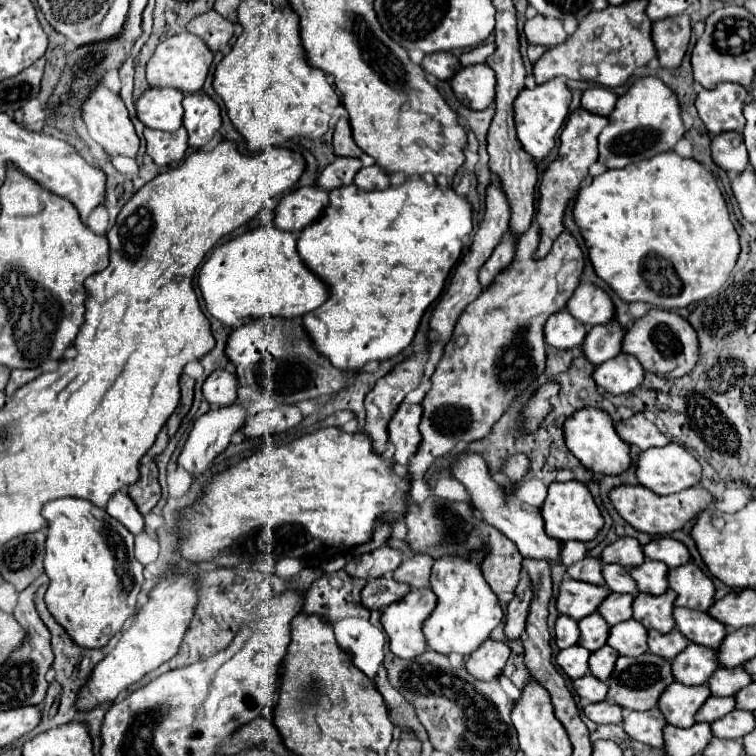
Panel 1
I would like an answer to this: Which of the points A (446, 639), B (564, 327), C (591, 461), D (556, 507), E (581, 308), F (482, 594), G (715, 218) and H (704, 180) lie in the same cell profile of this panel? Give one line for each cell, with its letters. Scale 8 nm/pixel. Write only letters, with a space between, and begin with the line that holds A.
A F
B
C
D
E
G H

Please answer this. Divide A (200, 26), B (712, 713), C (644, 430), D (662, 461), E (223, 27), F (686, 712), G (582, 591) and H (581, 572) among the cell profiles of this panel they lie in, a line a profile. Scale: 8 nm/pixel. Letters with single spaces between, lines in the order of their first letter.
A E
B
C
D
F
G
H

